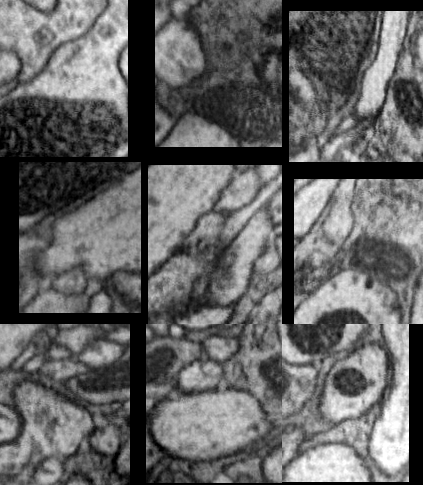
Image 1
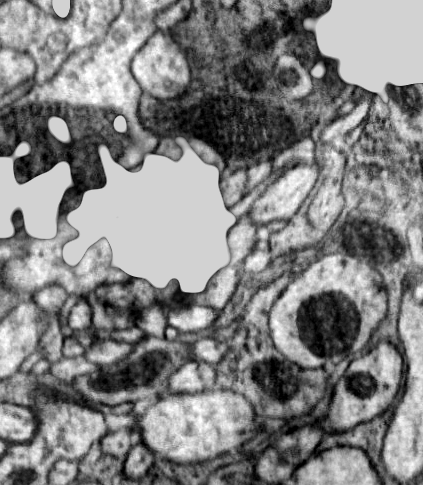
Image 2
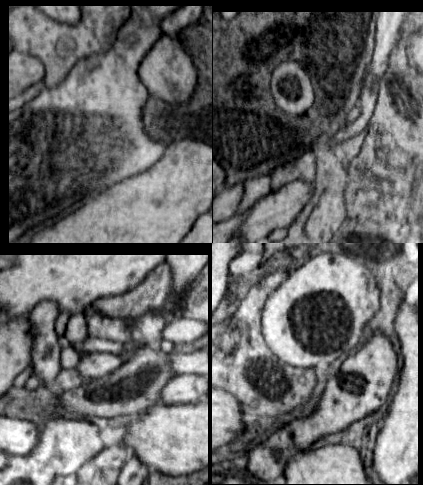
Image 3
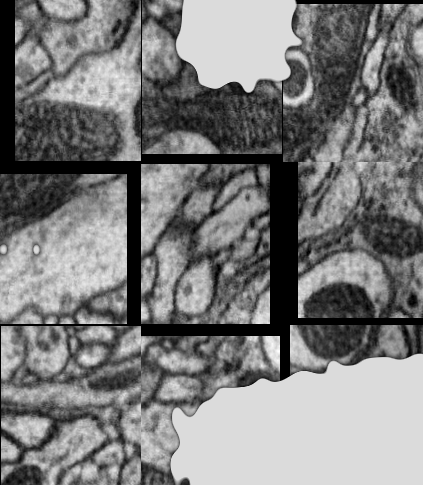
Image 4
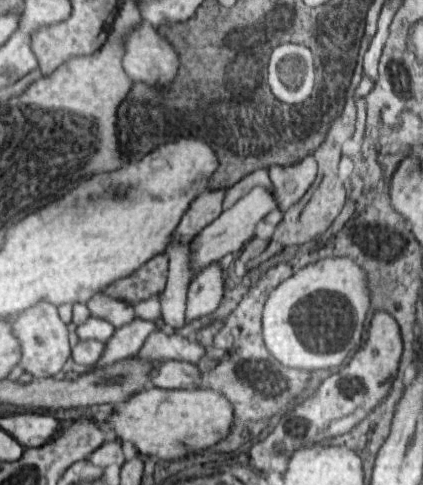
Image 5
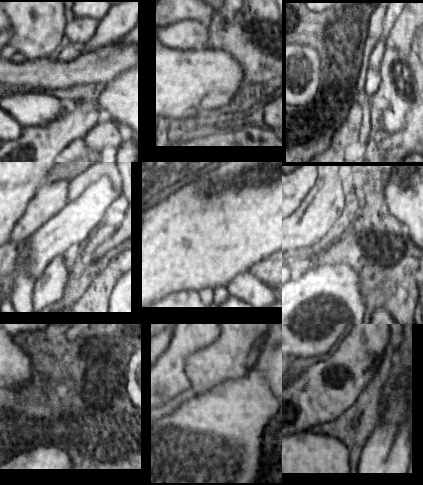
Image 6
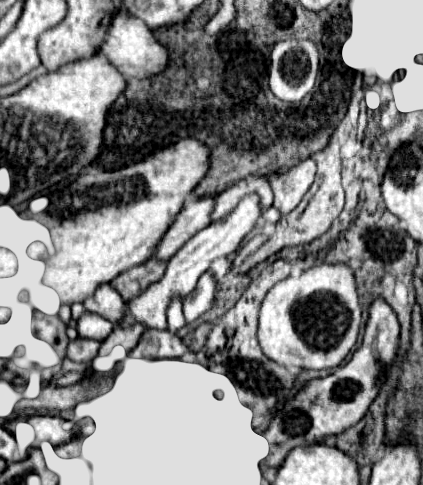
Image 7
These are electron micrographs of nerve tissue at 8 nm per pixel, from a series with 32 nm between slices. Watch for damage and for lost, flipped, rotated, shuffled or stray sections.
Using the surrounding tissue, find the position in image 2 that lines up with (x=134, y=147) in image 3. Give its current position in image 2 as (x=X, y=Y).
(x=125, y=142)

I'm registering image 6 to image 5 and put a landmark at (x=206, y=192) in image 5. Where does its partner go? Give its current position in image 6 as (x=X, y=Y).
(x=54, y=180)

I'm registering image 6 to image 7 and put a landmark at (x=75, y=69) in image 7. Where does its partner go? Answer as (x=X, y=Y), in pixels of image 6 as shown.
(x=226, y=390)

